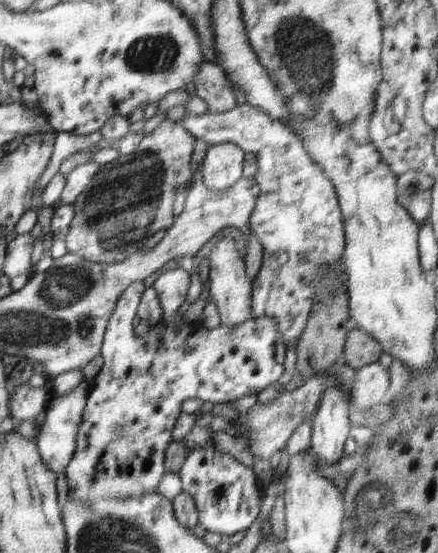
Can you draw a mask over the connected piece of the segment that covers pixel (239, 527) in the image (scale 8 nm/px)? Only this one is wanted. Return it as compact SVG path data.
M212 444L189 451L180 469L182 491L194 498L200 526L207 531L231 536L247 530L260 512L260 490L252 468L232 458L232 455L216 450Z

